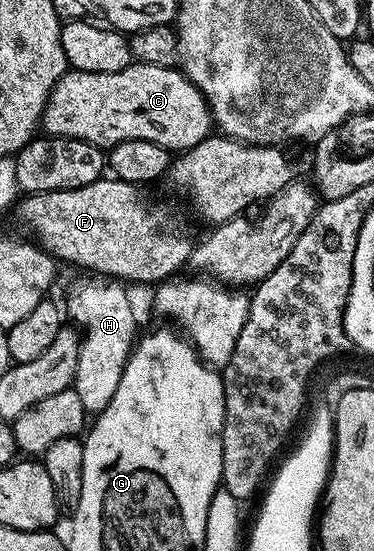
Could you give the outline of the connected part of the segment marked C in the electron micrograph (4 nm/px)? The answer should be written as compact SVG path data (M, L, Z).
M132 62L117 73L89 73L88 71L68 70L51 90L47 99L41 127L48 136L65 139L84 139L93 145L110 149L121 141L144 139L166 147L172 153L182 153L193 149L212 134L213 120L207 98L187 80L182 70L161 65L145 65Z

